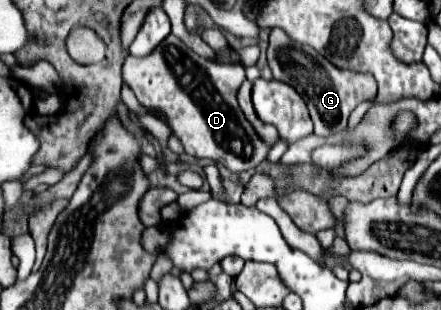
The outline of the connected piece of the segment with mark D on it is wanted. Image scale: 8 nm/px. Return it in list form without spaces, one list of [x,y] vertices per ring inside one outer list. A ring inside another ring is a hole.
[[[169,34],[149,56],[145,58],[129,56],[125,60],[123,82],[135,92],[141,106],[159,108],[167,116],[167,122],[171,124],[171,130],[181,140],[185,154],[195,158],[211,158],[231,172],[255,168],[265,160],[269,146],[255,134],[253,126],[247,122],[247,118],[243,116],[237,104],[237,88],[245,82],[245,68],[241,64],[203,58],[197,52],[193,52],[181,38]]]

